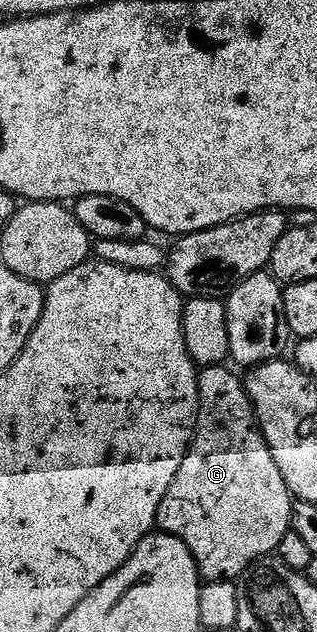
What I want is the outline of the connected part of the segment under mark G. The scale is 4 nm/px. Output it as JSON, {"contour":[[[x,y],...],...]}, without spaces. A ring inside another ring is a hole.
{"contour":[[[229,366],[204,367],[198,372],[198,392],[200,393],[200,405],[198,406],[198,429],[194,433],[194,440],[190,442],[190,452],[184,457],[180,465],[180,473],[176,473],[176,481],[168,489],[164,501],[158,510],[157,526],[167,535],[175,535],[188,549],[193,553],[194,560],[198,563],[198,574],[203,580],[215,583],[221,579],[237,581],[241,579],[242,574],[248,570],[257,559],[264,559],[273,556],[277,552],[280,541],[284,541],[290,529],[292,521],[292,509],[295,500],[290,494],[288,485],[284,485],[284,477],[280,477],[280,468],[276,466],[276,457],[268,449],[266,439],[258,427],[258,419],[254,416],[254,406],[248,397],[244,386],[244,379],[237,370],[229,371]]]}

